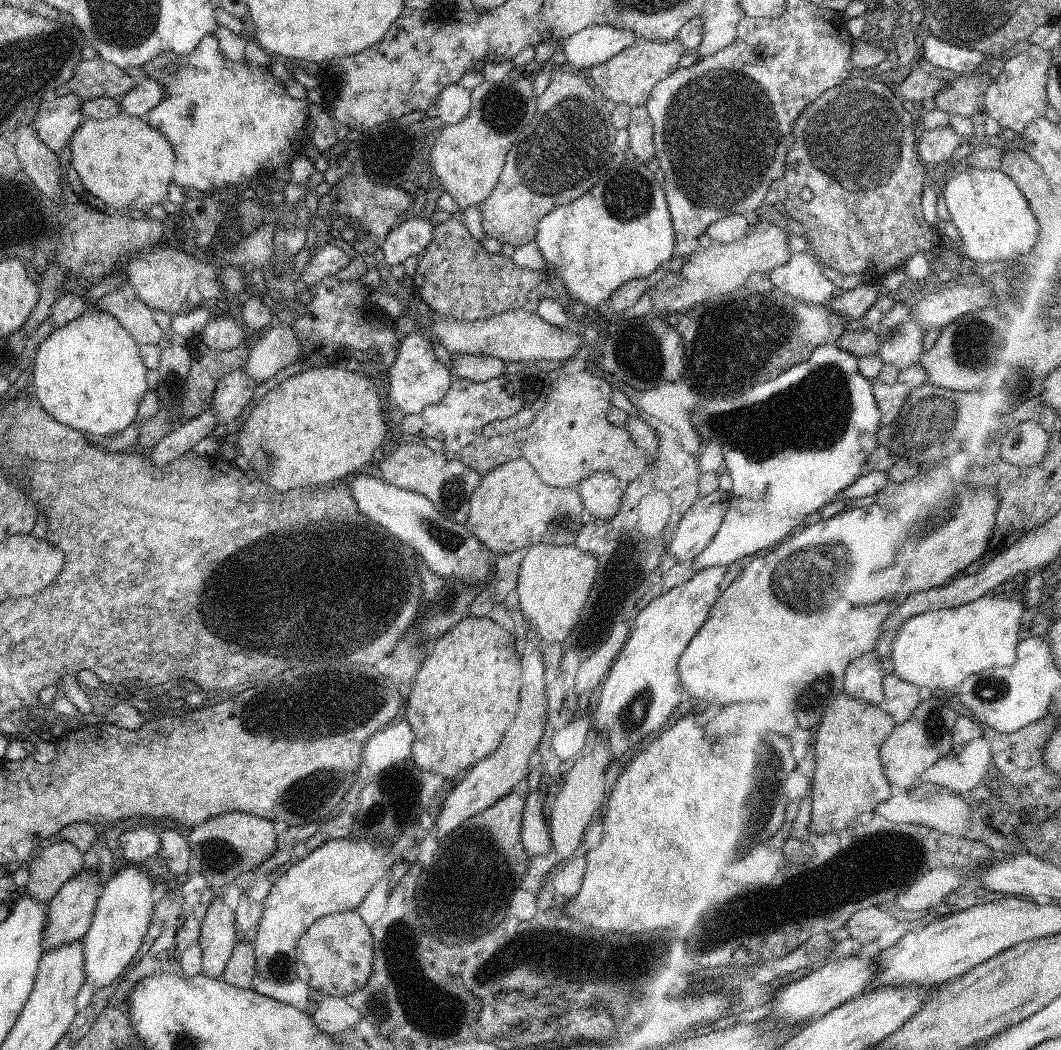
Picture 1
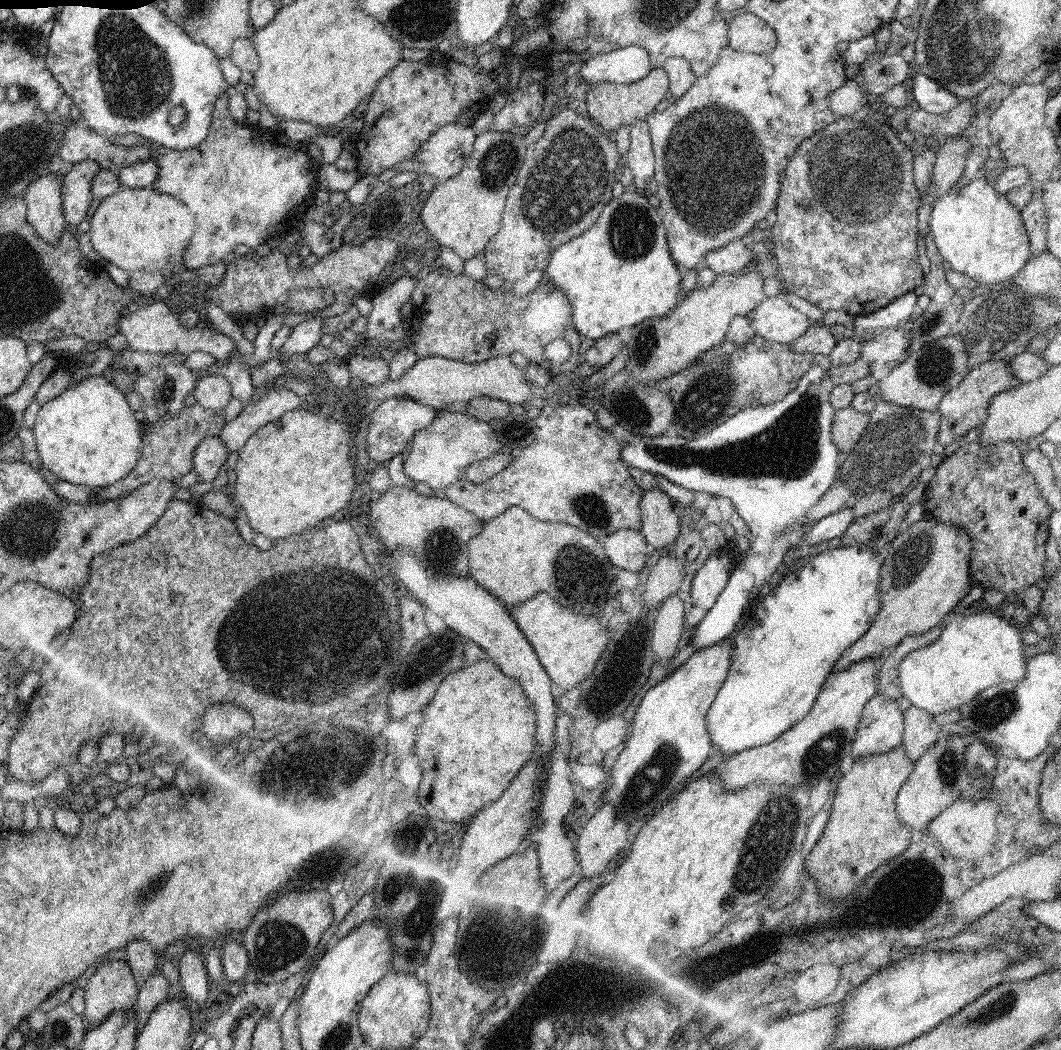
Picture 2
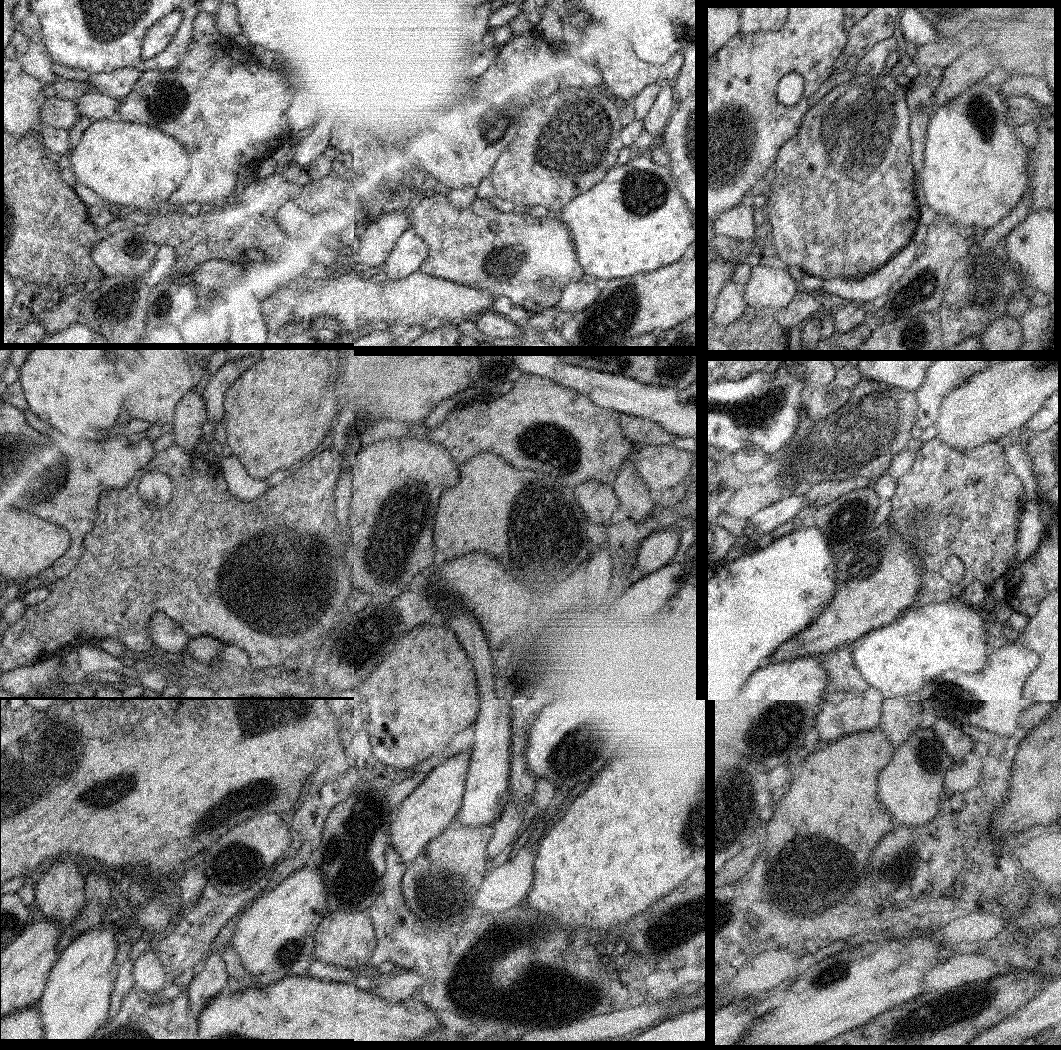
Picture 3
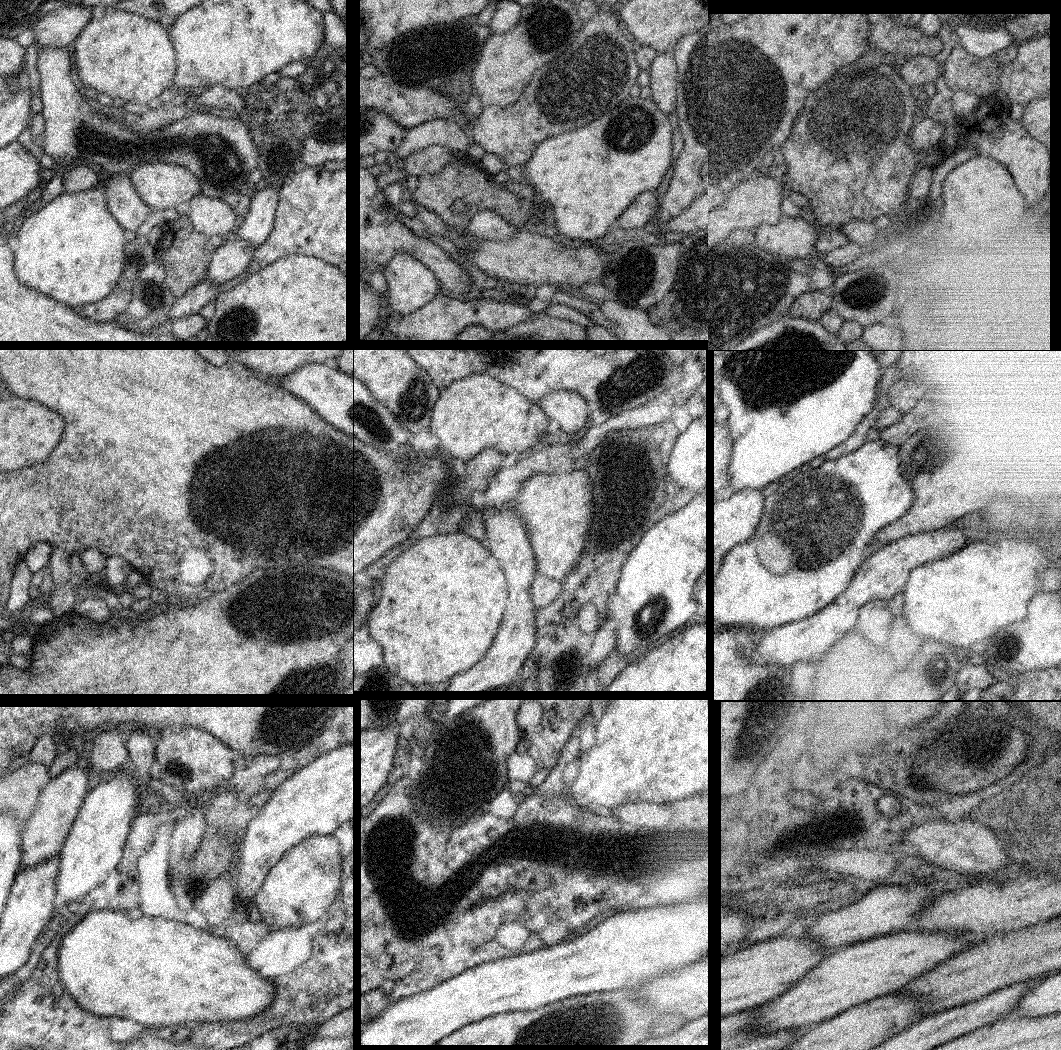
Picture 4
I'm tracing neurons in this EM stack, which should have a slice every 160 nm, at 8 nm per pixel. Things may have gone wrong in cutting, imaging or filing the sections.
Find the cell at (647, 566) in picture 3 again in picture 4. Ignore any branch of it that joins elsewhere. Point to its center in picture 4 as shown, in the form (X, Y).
(696, 456)

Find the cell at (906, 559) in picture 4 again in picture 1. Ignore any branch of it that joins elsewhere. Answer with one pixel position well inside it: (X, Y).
(796, 701)

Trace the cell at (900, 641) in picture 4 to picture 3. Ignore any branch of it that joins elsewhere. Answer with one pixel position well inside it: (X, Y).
(901, 715)

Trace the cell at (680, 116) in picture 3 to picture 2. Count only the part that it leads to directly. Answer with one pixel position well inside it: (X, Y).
(717, 155)

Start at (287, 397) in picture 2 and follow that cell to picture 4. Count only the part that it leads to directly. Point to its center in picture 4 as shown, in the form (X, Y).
(257, 227)

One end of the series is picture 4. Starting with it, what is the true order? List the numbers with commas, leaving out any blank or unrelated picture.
4, 1, 2, 3

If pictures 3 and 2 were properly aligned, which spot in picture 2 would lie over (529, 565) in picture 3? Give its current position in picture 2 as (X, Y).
(573, 613)

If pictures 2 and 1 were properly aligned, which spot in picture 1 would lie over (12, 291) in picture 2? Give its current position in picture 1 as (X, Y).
(1, 220)

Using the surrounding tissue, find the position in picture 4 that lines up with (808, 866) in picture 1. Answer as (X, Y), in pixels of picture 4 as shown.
(782, 817)

